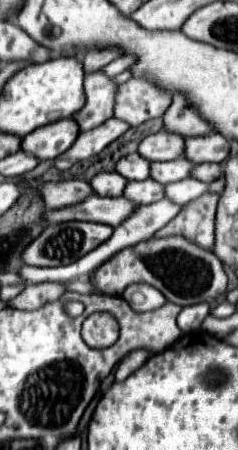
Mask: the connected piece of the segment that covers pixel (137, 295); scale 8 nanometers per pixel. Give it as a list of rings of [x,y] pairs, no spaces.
[[[133,283],[127,287],[127,291],[123,291],[121,295],[135,311],[153,311],[157,307],[161,307],[167,299],[161,295],[161,291],[157,291],[155,287],[143,285],[143,283]]]

